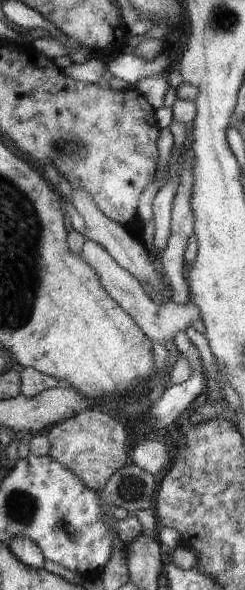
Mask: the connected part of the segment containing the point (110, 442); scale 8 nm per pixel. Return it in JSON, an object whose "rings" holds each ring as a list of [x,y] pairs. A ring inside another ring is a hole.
{"rings":[[[103,408],[87,409],[49,427],[44,432],[50,442],[49,456],[68,467],[86,487],[100,492],[108,477],[130,462],[128,455],[128,425]]]}

